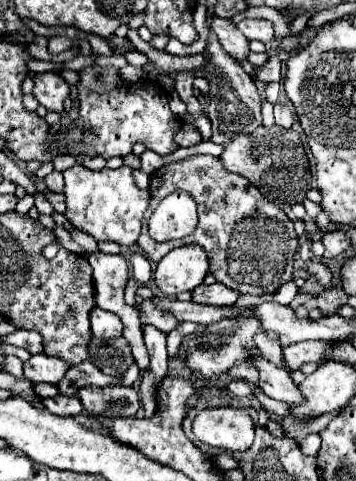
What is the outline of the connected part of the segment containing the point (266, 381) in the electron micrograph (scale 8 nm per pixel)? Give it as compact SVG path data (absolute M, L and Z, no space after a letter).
M253 351L253 359L255 359L255 367L261 373L259 387L265 395L269 395L271 399L277 399L277 401L285 401L285 403L305 401L299 385L293 383L293 379L289 377L287 371L279 369L273 363L269 363L267 359L263 359L259 351Z

